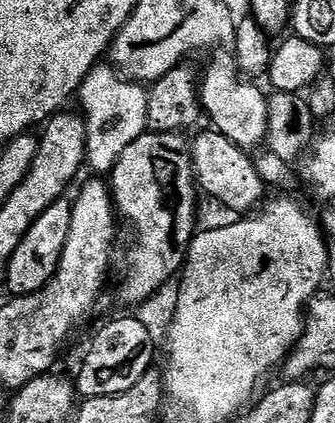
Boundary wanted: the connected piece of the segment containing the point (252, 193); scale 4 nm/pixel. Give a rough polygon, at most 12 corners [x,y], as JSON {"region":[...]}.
{"region":[[207,130],[188,144],[194,179],[234,214],[263,203],[251,153]]}

